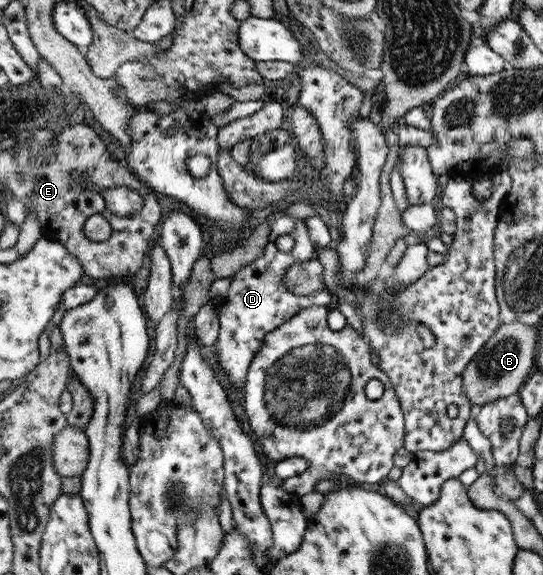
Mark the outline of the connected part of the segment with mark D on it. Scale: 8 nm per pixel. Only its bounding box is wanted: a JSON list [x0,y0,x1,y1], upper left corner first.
[213,211,331,393]

